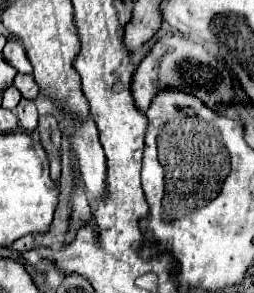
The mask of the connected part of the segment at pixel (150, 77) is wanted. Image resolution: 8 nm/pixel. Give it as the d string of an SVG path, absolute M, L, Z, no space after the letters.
M165 34L161 36L151 52L141 60L133 74L131 82L131 96L135 100L135 106L145 114L155 94L163 90L181 90L185 94L197 96L207 108L213 112L225 112L235 98L233 90L233 78L231 72L223 66L219 58L215 58L203 44L193 42L179 34Z

